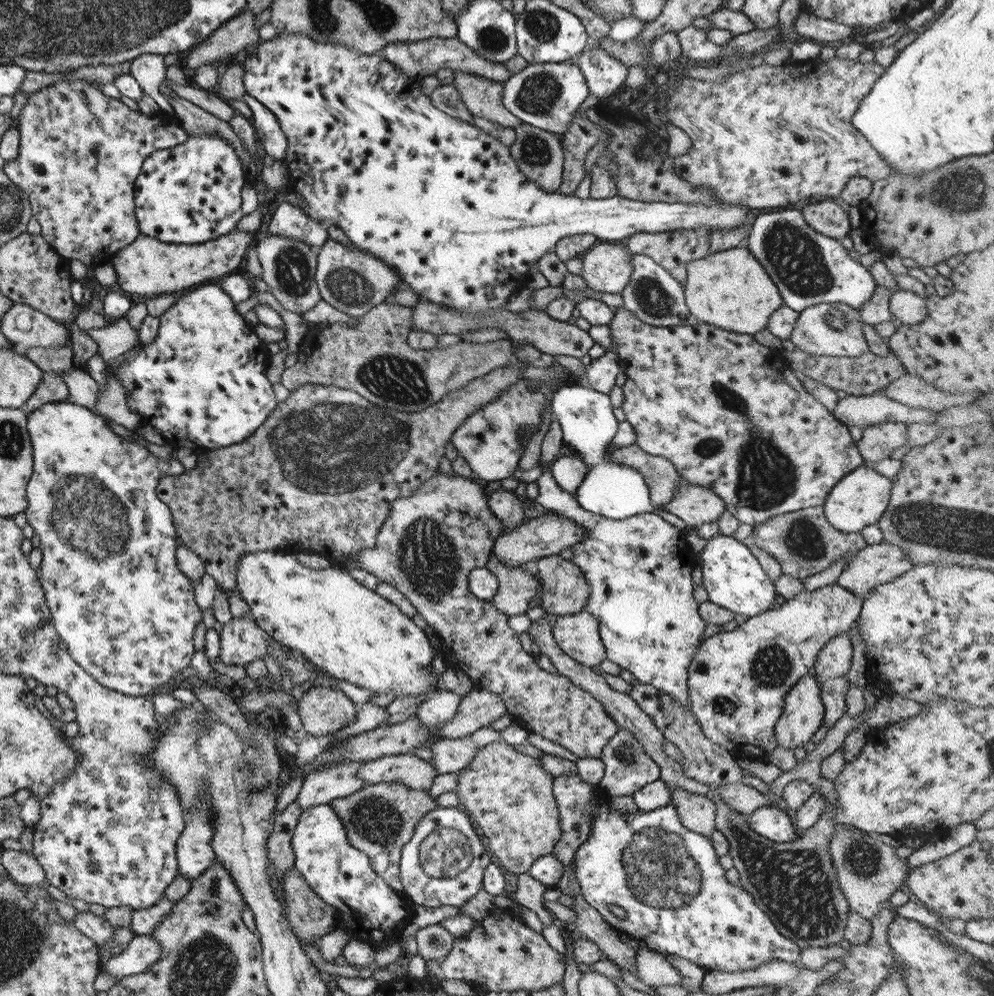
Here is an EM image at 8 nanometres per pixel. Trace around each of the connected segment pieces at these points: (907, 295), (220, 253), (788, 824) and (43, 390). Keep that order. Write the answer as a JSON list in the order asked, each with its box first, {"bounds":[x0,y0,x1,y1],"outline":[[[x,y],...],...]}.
[{"bounds":[890,289,929,325],"outline":[[[898,289],[890,299],[890,312],[894,318],[899,318],[902,324],[915,325],[921,323],[929,314],[927,305],[928,298],[926,296]]]},{"bounds":[111,229,255,296],"outline":[[[232,229],[227,235],[202,244],[172,244],[140,233],[134,242],[117,251],[111,260],[116,271],[117,288],[129,294],[160,296],[179,294],[184,288],[206,284],[218,276],[238,271],[248,248],[255,243],[254,232]]]},{"bounds":[748,806,797,842],"outline":[[[763,806],[748,815],[748,818],[753,831],[774,842],[794,842],[797,839],[793,816],[775,806]]]},{"bounds":[24,372,69,413],"outline":[[[45,372],[40,386],[32,397],[24,404],[26,413],[36,412],[44,404],[67,401],[69,390],[62,377],[53,372]]]}]

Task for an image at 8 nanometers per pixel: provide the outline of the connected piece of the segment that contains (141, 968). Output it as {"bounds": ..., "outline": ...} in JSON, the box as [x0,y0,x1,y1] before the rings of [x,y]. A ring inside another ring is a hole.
{"bounds":[102,935,161,980],"outline":[[[136,935],[122,953],[104,962],[102,971],[106,971],[117,980],[146,972],[161,956],[160,944],[148,935]]]}

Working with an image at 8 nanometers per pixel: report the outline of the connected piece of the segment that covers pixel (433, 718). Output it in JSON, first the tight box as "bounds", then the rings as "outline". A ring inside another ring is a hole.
{"bounds":[412,689,461,727],"outline":[[[446,689],[438,690],[430,694],[429,699],[420,705],[420,708],[413,714],[412,717],[418,717],[422,724],[432,725],[433,727],[443,725],[446,721],[452,720],[457,713],[461,698],[458,694],[447,691]]]}

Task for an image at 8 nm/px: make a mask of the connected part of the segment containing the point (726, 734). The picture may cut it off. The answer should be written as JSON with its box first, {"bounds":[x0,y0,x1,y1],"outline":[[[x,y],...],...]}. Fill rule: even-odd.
{"bounds":[688,583,863,759],"outline":[[[835,583],[813,591],[802,591],[792,600],[747,619],[732,631],[704,639],[688,667],[689,707],[702,732],[736,757],[767,759],[777,746],[775,726],[783,715],[790,689],[812,671],[819,652],[829,640],[847,632],[859,618],[863,598]]]}

